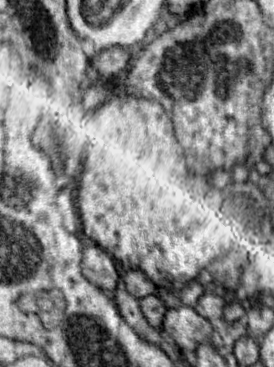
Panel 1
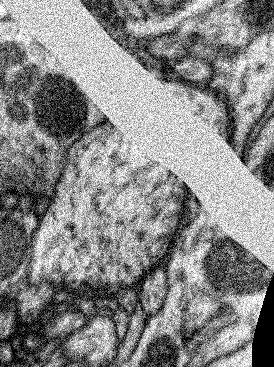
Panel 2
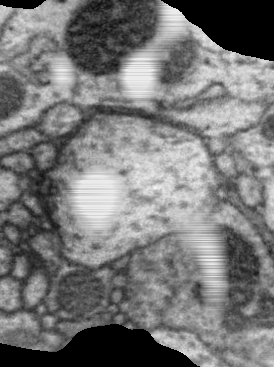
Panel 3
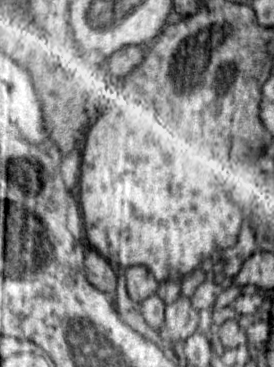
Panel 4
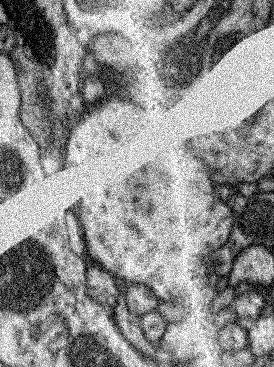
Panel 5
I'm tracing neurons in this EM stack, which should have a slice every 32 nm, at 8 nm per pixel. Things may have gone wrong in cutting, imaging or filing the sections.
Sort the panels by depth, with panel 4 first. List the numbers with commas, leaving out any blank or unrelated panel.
4, 5, 1, 3, 2

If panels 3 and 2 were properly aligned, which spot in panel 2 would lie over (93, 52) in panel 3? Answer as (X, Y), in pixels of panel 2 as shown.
(224, 270)

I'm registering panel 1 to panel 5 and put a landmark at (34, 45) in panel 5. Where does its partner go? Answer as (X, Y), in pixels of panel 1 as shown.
(34, 38)

